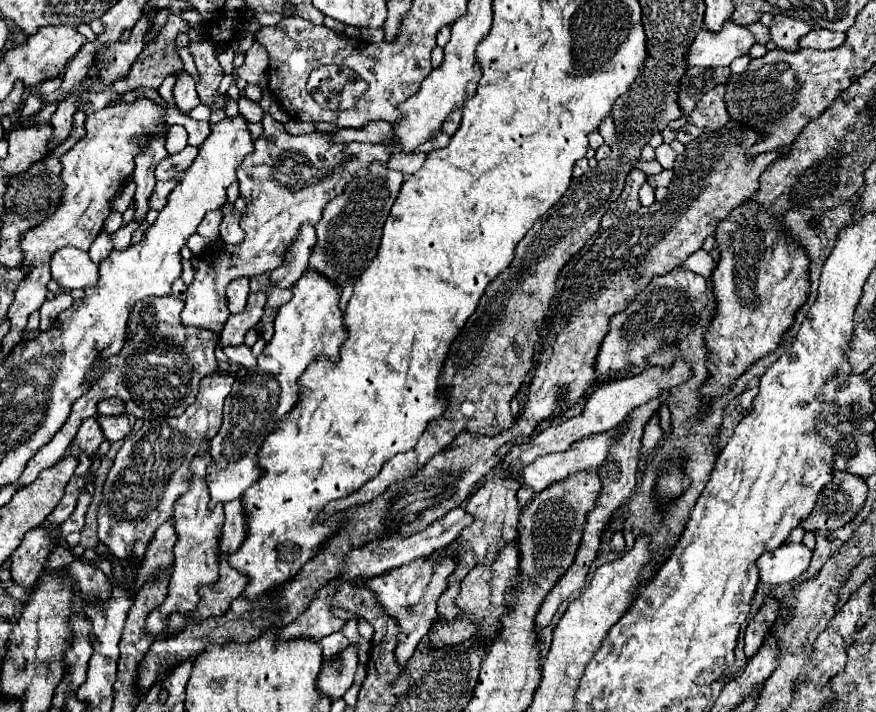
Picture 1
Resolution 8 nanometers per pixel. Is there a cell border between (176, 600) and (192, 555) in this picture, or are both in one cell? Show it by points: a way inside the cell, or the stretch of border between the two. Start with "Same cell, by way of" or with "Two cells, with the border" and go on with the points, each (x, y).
Same cell, by way of (174, 597)

